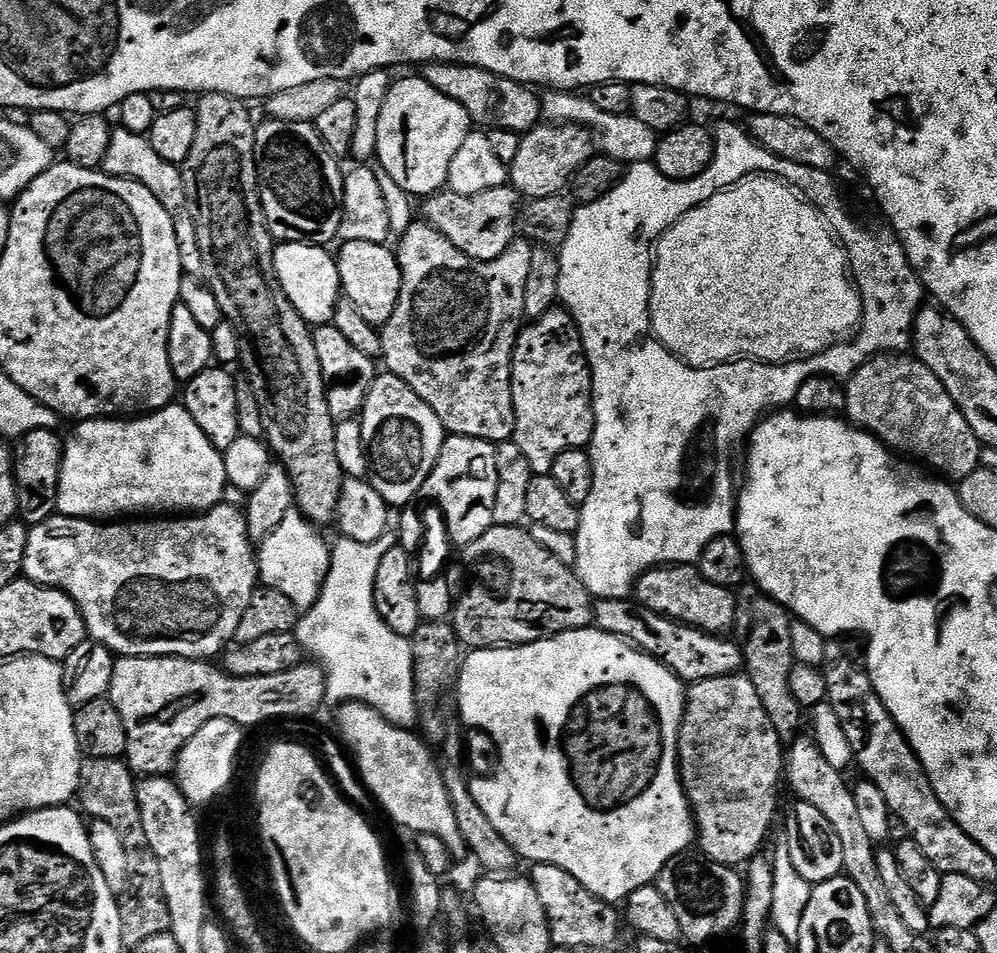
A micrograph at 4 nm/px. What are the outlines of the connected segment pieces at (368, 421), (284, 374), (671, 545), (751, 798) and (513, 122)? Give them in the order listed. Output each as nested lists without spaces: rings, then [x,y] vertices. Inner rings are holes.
[[[380,374],[370,386],[358,419],[374,490],[378,490],[389,506],[408,504],[415,496],[419,497],[446,439],[442,422],[438,422],[434,410],[397,376]]]
[[[209,92],[199,97],[200,105],[195,105],[196,129],[194,130],[194,146],[190,146],[190,154],[186,157],[182,165],[180,177],[184,183],[183,199],[192,207],[190,223],[196,231],[196,241],[198,250],[202,258],[202,280],[207,284],[208,289],[218,298],[218,306],[222,310],[224,320],[231,324],[234,334],[238,334],[238,350],[240,351],[239,367],[244,367],[243,379],[247,380],[250,390],[254,390],[254,398],[258,402],[258,414],[262,414],[262,426],[264,427],[263,439],[266,441],[271,455],[275,457],[281,467],[284,468],[292,483],[292,498],[295,507],[313,526],[320,524],[330,524],[336,517],[336,504],[340,501],[340,486],[342,483],[342,473],[338,466],[338,458],[334,458],[332,447],[334,446],[334,430],[336,425],[332,415],[328,413],[326,398],[324,397],[324,379],[320,374],[318,366],[318,354],[314,354],[314,342],[309,325],[296,313],[292,303],[288,301],[283,292],[280,291],[279,284],[276,283],[272,273],[272,253],[274,251],[274,241],[268,235],[268,228],[264,224],[264,212],[260,209],[260,198],[258,195],[258,181],[254,175],[254,165],[252,162],[252,151],[254,150],[254,138],[256,137],[256,124],[252,116],[248,113],[249,105],[243,100],[236,100],[233,96],[223,96],[217,92]]]
[[[720,124],[714,128],[714,139],[716,142],[716,152],[712,156],[710,166],[702,174],[698,174],[693,180],[671,180],[666,178],[656,169],[655,163],[638,162],[637,164],[627,165],[620,183],[615,184],[605,196],[598,198],[598,202],[586,204],[575,209],[570,234],[564,239],[564,243],[558,249],[560,257],[560,273],[558,274],[558,300],[565,312],[572,317],[576,324],[576,329],[580,332],[580,341],[584,347],[584,357],[588,359],[588,366],[592,369],[592,413],[594,414],[594,430],[592,431],[592,443],[590,445],[590,455],[592,458],[592,485],[590,486],[590,498],[579,505],[580,525],[575,532],[576,538],[576,562],[574,571],[580,581],[584,583],[584,588],[588,595],[596,600],[626,600],[633,595],[636,582],[644,575],[645,571],[650,568],[659,568],[661,566],[692,566],[700,559],[702,550],[714,538],[729,535],[733,531],[736,523],[736,501],[738,499],[738,488],[734,483],[732,485],[732,455],[736,452],[736,444],[743,445],[749,439],[750,433],[757,424],[760,423],[765,414],[773,410],[783,409],[791,405],[798,394],[798,386],[815,376],[837,378],[847,378],[856,371],[859,365],[865,364],[874,356],[881,354],[900,354],[909,347],[910,337],[912,335],[912,323],[916,320],[916,313],[920,311],[926,300],[926,289],[920,282],[904,253],[904,249],[899,243],[891,239],[883,240],[882,237],[876,236],[872,240],[872,232],[862,225],[856,224],[856,220],[850,213],[844,209],[844,200],[840,197],[840,192],[836,189],[833,178],[827,172],[810,170],[806,166],[798,166],[794,162],[786,162],[778,158],[772,152],[767,152],[761,148],[743,127],[736,124]],[[752,168],[768,168],[772,172],[781,172],[783,178],[787,177],[804,188],[809,196],[812,196],[828,216],[832,216],[832,224],[840,228],[840,236],[848,240],[848,248],[852,248],[852,260],[863,262],[858,268],[860,284],[864,284],[866,293],[864,300],[867,300],[868,320],[864,320],[864,340],[860,340],[859,345],[854,352],[849,351],[832,351],[831,354],[823,356],[821,361],[812,361],[809,364],[795,364],[795,367],[786,368],[761,368],[752,364],[737,364],[735,367],[714,366],[713,369],[705,369],[703,372],[688,372],[688,368],[682,367],[682,364],[676,364],[676,357],[664,356],[664,349],[652,344],[652,340],[644,340],[644,300],[648,300],[648,240],[668,224],[668,220],[676,220],[684,208],[692,208],[696,200],[704,200],[708,192],[716,192],[720,184],[728,184],[728,180],[736,180],[741,172],[752,171]],[[872,240],[873,246],[879,251],[873,254],[872,248],[868,243]]]
[[[743,674],[734,676],[723,676],[722,678],[706,678],[702,682],[691,685],[687,689],[684,701],[684,717],[680,723],[680,737],[676,740],[676,758],[678,761],[678,771],[680,782],[684,785],[684,794],[688,797],[688,806],[692,809],[692,819],[694,821],[694,836],[700,840],[699,851],[715,864],[726,864],[729,866],[744,866],[753,856],[759,853],[756,840],[765,838],[776,810],[776,787],[782,784],[782,767],[785,762],[785,751],[781,748],[782,737],[774,730],[770,718],[766,718],[766,710],[762,710],[762,702],[758,699],[758,694],[754,690],[754,682],[750,682]]]
[[[425,64],[422,68],[422,79],[446,94],[446,98],[454,98],[454,102],[458,102],[458,106],[466,110],[473,125],[481,129],[501,128],[523,134],[537,127],[541,121],[541,97],[536,97],[531,87],[507,80],[493,72],[469,64]]]

